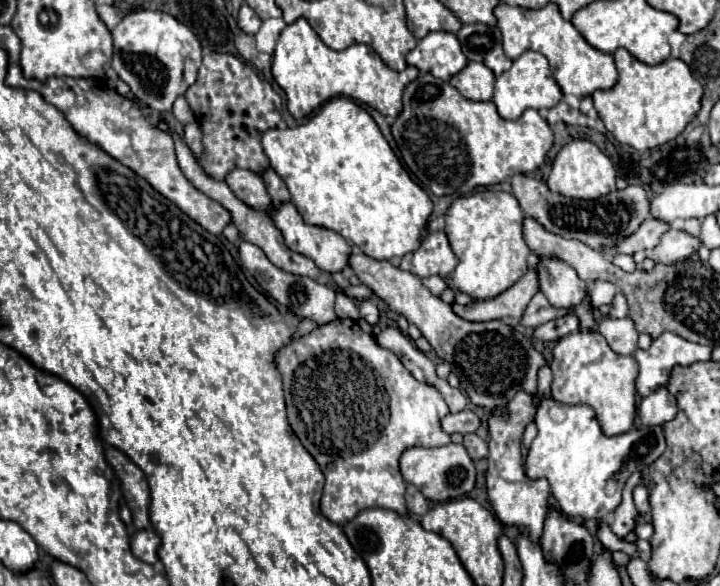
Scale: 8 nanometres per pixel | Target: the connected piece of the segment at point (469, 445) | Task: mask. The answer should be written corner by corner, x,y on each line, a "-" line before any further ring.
466,434
464,436
464,448
468,450
472,460
480,460
480,458
488,456
488,444
476,434

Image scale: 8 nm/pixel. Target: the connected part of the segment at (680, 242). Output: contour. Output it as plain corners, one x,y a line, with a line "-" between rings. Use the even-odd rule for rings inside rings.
670,228
668,232
662,234
662,240
656,248
648,250
646,256
652,258
656,264
674,264
680,260
686,260
690,254
698,252
700,240
696,236
690,236
684,230

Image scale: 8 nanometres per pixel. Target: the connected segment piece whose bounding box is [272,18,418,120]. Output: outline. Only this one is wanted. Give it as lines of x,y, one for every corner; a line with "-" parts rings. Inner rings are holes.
300,18
280,32
272,60
272,74
278,86
286,92
288,110
296,120
304,120
336,96
364,102
376,108
382,116
396,118
402,112
402,92
406,84
418,78
418,68
408,66
404,72
394,72
366,44
352,44
350,48
336,52
322,44
310,24

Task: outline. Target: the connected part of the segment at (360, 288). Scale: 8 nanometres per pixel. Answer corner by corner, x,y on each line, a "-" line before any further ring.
364,284
348,286
348,288
344,288
344,292
346,292
350,298
354,298
354,300
364,300
364,298
370,298
370,296
372,296
370,288
368,288
368,286
364,286

